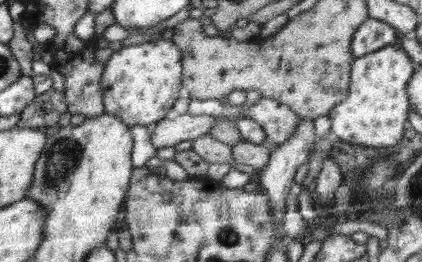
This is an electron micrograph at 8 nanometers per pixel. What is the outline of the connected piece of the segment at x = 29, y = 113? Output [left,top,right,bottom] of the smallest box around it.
[16,88,66,129]

